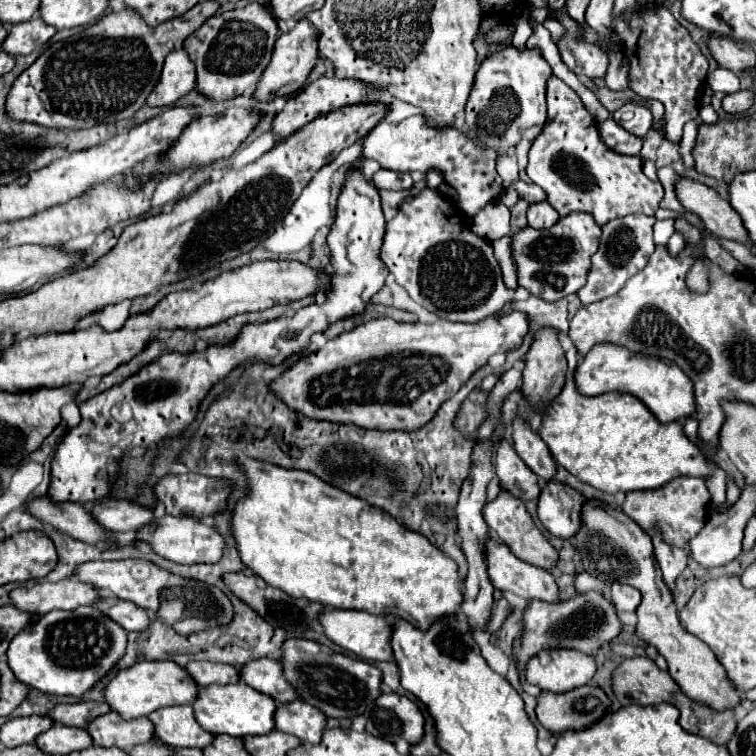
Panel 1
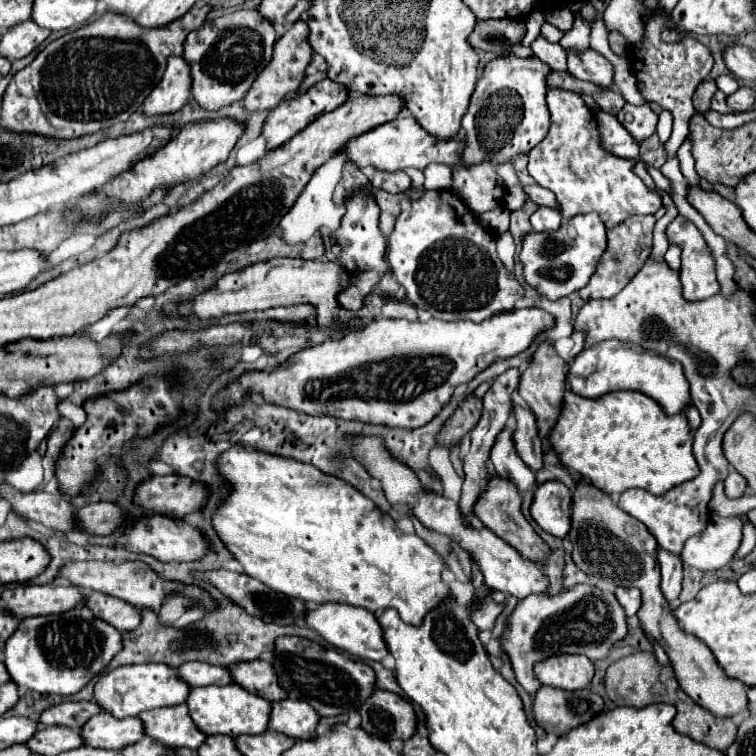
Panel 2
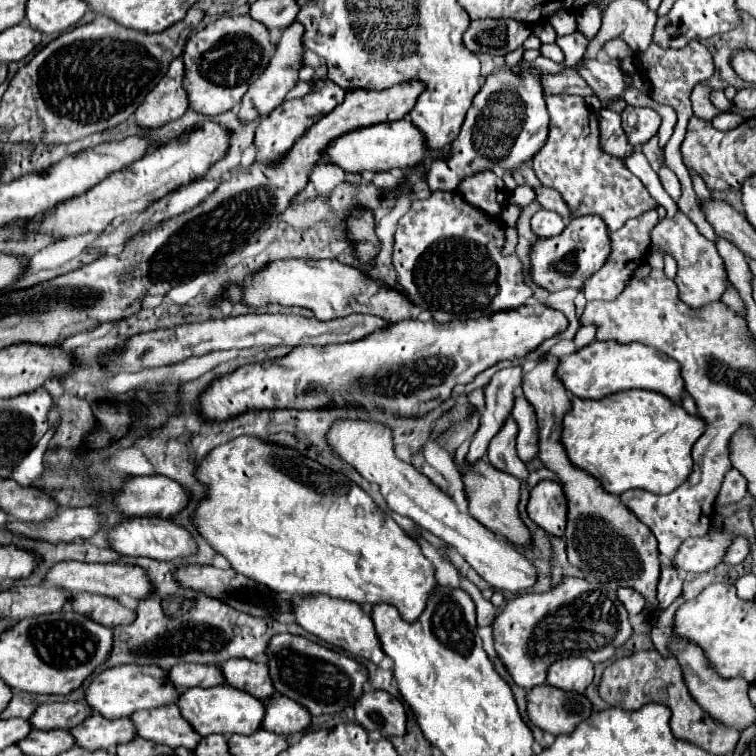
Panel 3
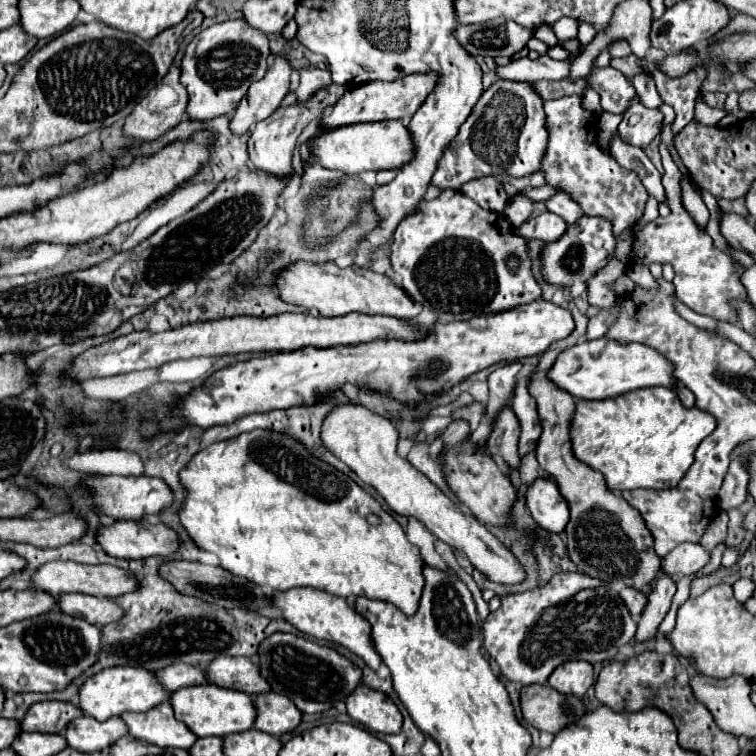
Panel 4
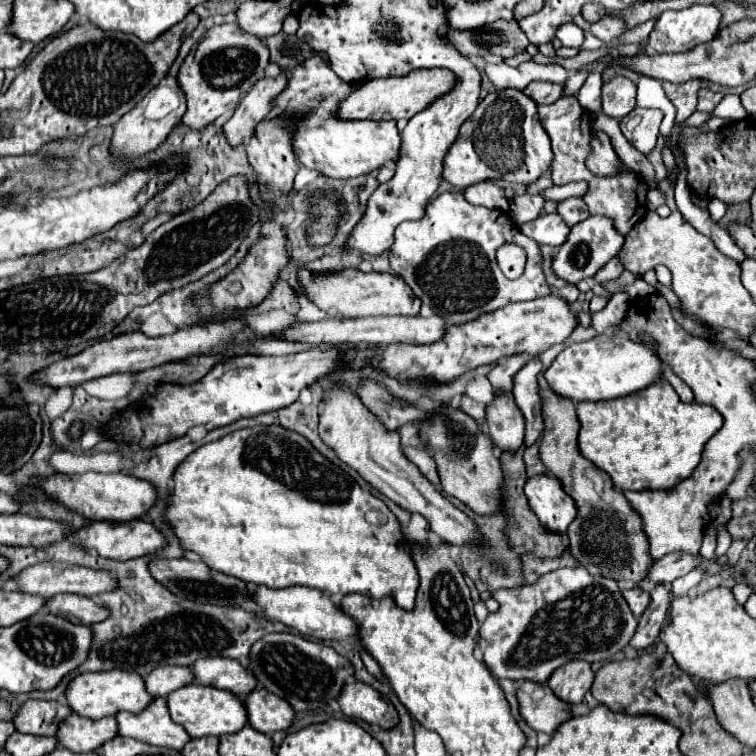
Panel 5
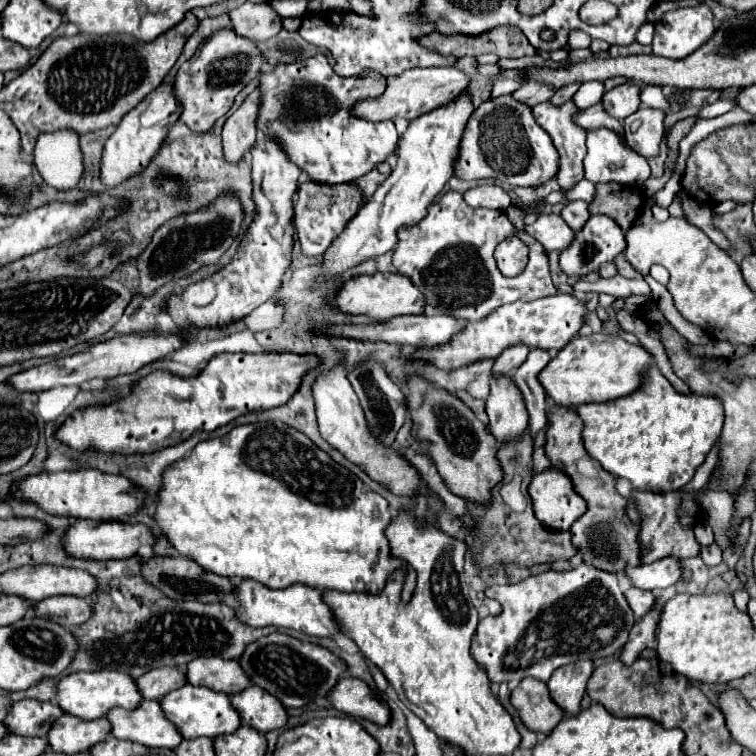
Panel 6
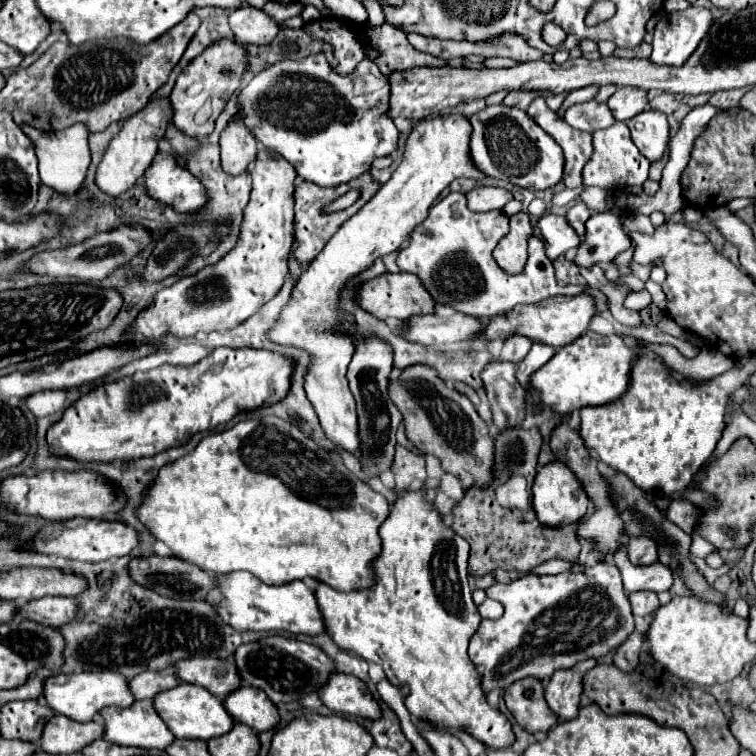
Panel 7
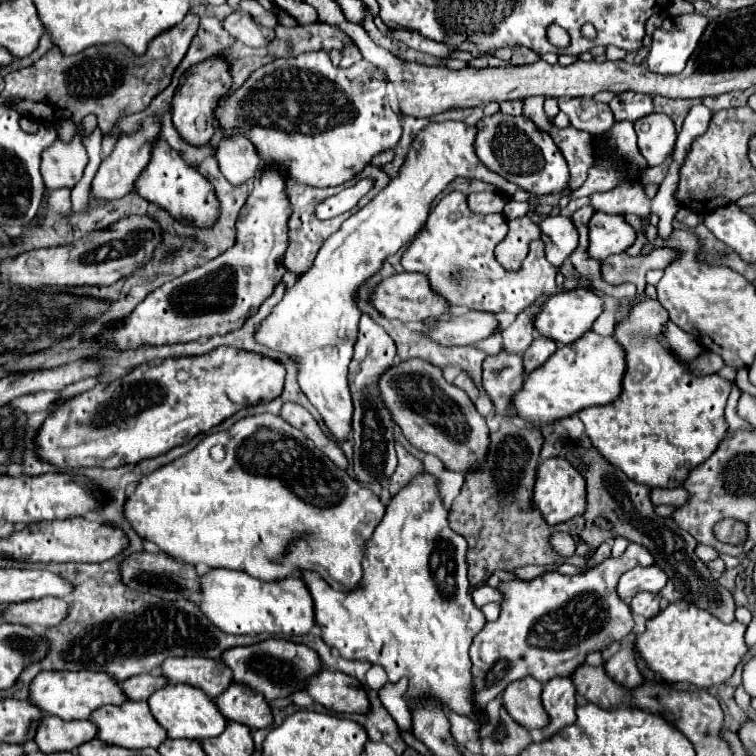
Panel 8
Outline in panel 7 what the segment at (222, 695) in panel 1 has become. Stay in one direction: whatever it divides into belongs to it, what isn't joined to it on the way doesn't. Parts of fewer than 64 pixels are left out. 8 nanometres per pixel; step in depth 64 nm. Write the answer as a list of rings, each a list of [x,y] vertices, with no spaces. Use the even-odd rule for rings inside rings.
[[[182,682],[176,688],[170,688],[166,692],[156,694],[154,708],[178,738],[188,738],[188,734],[222,736],[224,732],[230,732],[230,728],[234,728],[234,718],[226,712],[224,700],[214,696],[212,692],[208,692],[206,688],[200,688],[200,686],[194,686],[194,684]]]

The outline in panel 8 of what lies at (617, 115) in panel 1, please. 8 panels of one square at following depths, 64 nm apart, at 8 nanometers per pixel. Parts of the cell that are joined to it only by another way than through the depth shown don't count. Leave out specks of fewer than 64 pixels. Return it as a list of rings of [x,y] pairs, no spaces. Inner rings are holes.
[[[648,114],[634,122],[638,134],[638,148],[650,166],[662,164],[674,148],[676,130],[674,122],[666,114]]]

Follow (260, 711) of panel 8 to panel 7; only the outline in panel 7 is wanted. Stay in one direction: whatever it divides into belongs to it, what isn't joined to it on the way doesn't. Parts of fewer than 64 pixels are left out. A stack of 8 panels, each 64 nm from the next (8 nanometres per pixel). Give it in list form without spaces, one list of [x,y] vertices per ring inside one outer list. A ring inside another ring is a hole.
[[[248,684],[228,694],[228,698],[224,698],[224,706],[236,722],[248,724],[256,732],[272,730],[280,722],[278,708],[272,700],[268,700],[266,692],[260,692],[260,688],[252,688]]]

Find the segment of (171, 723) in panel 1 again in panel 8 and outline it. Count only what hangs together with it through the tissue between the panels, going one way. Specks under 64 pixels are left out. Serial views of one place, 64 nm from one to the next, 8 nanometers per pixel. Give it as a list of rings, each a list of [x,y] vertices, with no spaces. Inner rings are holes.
[[[124,702],[122,706],[104,706],[92,714],[98,726],[98,738],[122,748],[158,748],[168,734],[154,720],[148,702]]]

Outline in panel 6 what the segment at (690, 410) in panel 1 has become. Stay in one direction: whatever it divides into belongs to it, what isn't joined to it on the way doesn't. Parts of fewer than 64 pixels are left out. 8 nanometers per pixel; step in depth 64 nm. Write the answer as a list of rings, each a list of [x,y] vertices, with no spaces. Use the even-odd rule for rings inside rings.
[[[592,334],[576,336],[540,372],[538,380],[556,404],[580,406],[586,402],[608,402],[636,392],[644,382],[644,370],[652,366],[652,356],[640,344],[630,344],[620,336]]]

